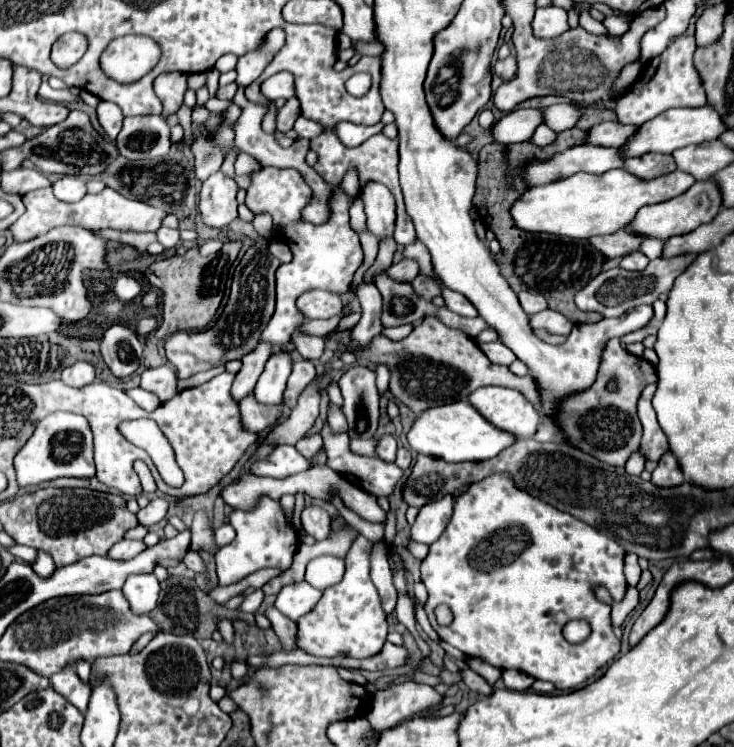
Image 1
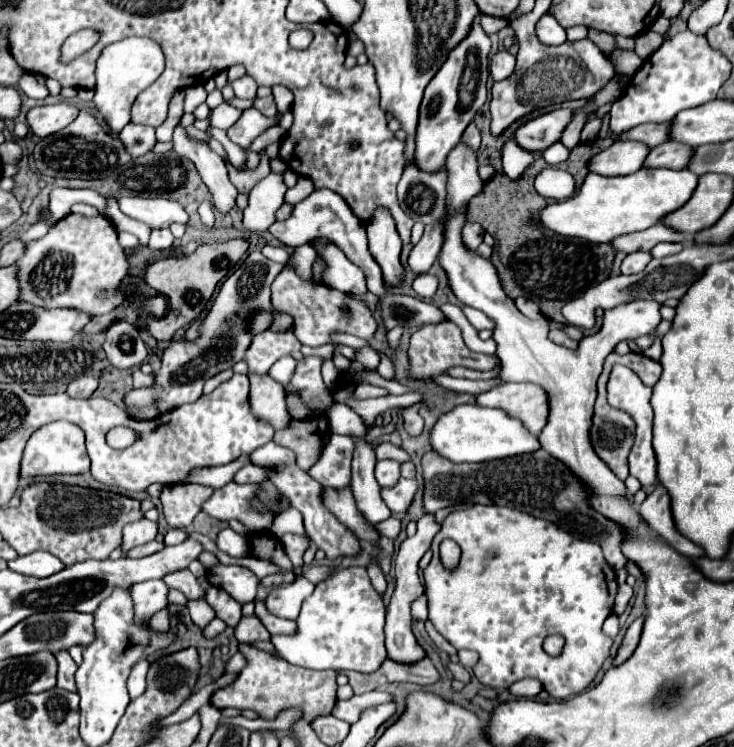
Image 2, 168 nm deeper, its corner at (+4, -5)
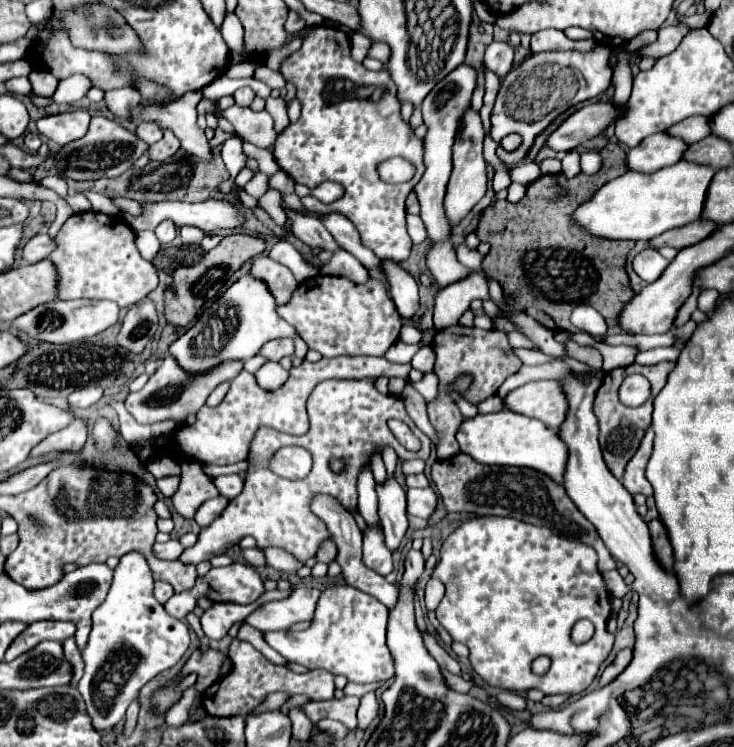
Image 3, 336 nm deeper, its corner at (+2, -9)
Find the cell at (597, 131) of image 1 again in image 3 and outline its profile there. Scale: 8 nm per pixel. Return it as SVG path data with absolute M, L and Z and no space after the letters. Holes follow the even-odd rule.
M687 117L687 119L675 123L675 127L669 127L665 133L679 135L679 139L683 139L687 143L695 143L695 141L705 139L709 135L707 123L709 123L707 117Z

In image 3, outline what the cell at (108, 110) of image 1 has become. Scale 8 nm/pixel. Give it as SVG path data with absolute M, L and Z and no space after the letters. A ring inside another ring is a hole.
M111 89L111 91L105 91L105 99L107 103L107 109L121 121L133 121L131 115L127 115L127 111L131 111L131 107L135 107L141 97L139 97L139 91L135 89Z

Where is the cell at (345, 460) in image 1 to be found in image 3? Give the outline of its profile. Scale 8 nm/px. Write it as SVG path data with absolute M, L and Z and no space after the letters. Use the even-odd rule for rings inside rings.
M431 487L407 489L407 513L409 515L429 519L429 515L435 509L435 503L437 503L437 495Z

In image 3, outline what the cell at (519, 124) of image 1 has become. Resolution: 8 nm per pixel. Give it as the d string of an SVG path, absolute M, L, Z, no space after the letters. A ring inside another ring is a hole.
M593 103L585 105L573 115L569 115L545 141L545 147L553 151L569 151L581 145L587 139L593 139L597 133L607 129L623 109L615 109L611 103Z

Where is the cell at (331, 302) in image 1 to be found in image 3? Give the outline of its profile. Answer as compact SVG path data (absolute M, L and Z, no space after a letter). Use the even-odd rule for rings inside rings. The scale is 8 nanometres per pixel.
M401 340L396 341L385 353L384 357L392 363L410 363L413 356L423 347L421 341L417 344L408 345Z

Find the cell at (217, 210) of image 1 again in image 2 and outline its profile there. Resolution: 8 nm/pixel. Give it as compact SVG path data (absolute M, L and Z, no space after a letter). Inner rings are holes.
M177 123L173 131L173 151L177 151L183 157L189 157L195 163L199 175L203 177L203 183L209 187L213 205L221 213L231 211L237 199L237 189L229 181L225 161L217 153L213 153L205 141L189 139L181 123Z

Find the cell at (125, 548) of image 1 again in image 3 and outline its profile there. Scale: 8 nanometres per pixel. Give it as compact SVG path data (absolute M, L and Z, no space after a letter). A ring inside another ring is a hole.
M167 541L167 543L155 543L153 555L159 559L177 559L183 553L183 545L179 541Z

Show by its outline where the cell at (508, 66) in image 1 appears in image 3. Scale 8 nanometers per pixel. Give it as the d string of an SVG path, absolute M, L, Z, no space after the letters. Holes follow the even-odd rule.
M493 41L485 51L485 67L503 79L513 69L513 47L507 41Z

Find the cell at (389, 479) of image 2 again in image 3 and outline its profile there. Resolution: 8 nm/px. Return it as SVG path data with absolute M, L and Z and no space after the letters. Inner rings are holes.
M387 477L377 485L379 497L379 519L385 531L385 543L393 551L399 547L405 531L407 531L407 511L405 511L405 489L395 481L395 477Z

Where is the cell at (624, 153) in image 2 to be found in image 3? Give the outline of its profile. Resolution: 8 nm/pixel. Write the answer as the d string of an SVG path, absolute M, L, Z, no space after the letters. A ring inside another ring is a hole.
M655 133L643 139L639 147L627 151L627 169L637 173L655 173L667 165L681 161L685 149L687 143L683 143L681 139L665 133Z

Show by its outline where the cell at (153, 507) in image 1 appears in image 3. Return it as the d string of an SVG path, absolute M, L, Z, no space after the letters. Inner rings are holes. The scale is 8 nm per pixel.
M129 551L115 567L107 599L93 611L93 629L83 649L85 673L77 685L87 703L95 731L107 731L123 721L129 703L157 673L173 667L189 647L189 627L165 613L153 597L153 577L139 551Z

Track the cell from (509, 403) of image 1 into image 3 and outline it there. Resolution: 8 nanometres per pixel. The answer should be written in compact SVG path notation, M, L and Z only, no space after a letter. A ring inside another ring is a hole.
M533 381L515 391L511 391L503 399L505 409L515 413L523 413L527 417L543 421L551 429L559 429L565 421L567 399L557 381Z

